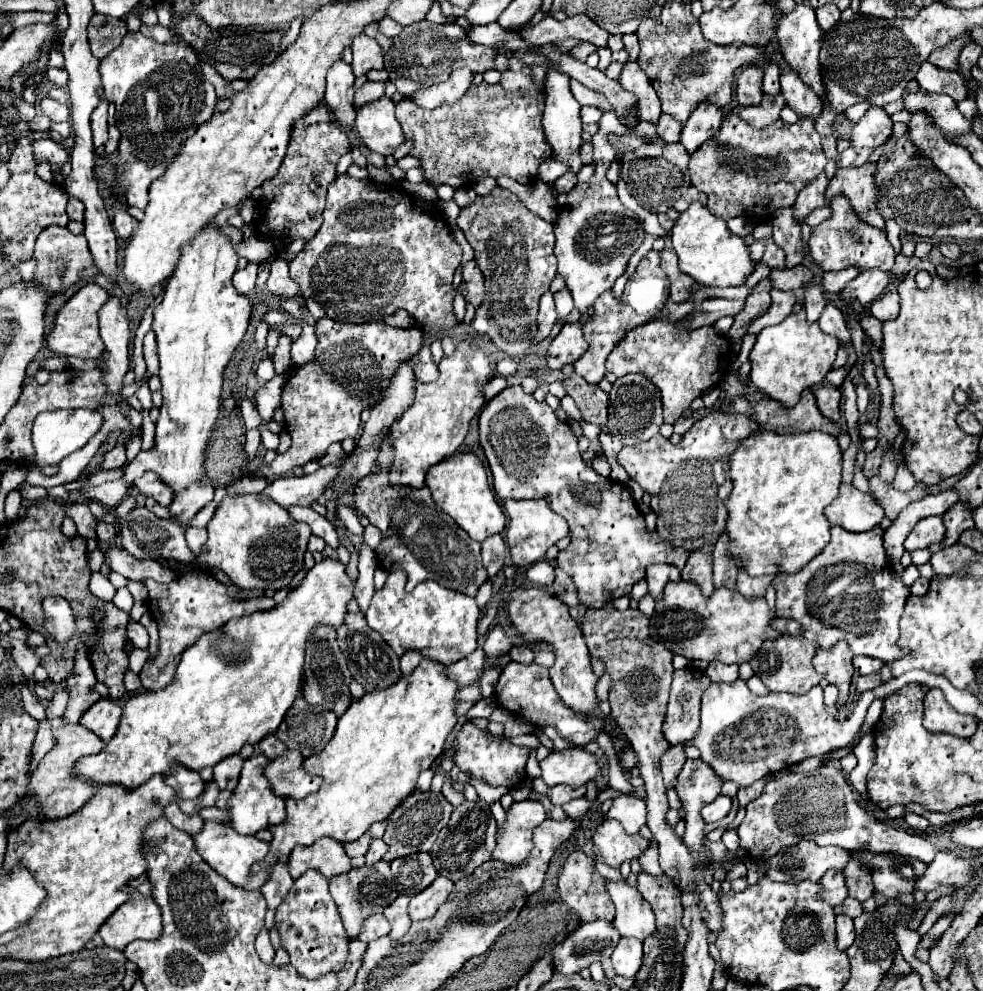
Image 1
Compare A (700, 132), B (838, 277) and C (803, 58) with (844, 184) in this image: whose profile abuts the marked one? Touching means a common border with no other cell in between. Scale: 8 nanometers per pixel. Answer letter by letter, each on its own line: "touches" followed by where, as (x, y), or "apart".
A: apart
B: apart
C: apart

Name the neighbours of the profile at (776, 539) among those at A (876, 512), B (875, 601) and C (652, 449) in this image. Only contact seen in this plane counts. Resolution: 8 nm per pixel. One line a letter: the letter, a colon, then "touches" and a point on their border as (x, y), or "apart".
A: touches (828, 506)
B: touches (811, 559)
C: touches (726, 506)

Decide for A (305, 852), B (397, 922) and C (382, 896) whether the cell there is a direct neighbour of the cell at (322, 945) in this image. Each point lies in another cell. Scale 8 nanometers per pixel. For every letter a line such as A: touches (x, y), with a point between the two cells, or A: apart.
A: touches (314, 869)
B: apart
C: touches (337, 909)

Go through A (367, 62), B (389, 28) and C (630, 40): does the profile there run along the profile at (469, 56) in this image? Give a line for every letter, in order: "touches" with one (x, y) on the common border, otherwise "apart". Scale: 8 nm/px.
A: touches (379, 44)
B: touches (387, 35)
C: apart

